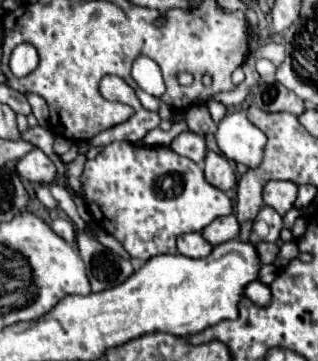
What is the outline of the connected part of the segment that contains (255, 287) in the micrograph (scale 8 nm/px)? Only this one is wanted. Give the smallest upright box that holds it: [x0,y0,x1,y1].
[244,280,270,306]

